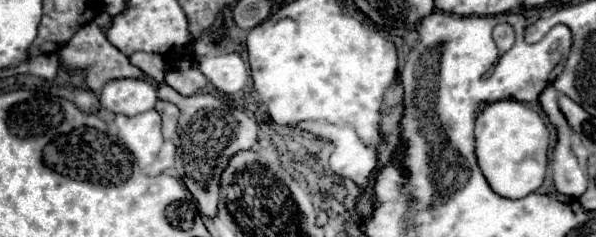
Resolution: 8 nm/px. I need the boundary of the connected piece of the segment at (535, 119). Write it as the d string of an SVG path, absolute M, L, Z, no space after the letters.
M495 101L475 119L475 155L481 173L495 193L507 199L521 199L537 191L547 173L549 131L539 113L519 101Z

